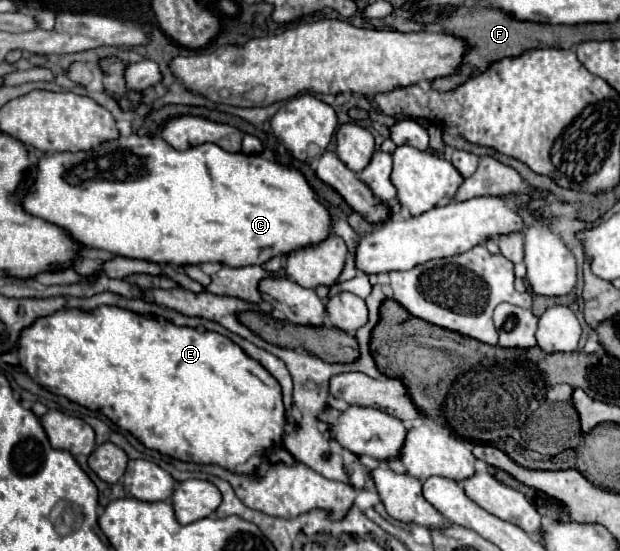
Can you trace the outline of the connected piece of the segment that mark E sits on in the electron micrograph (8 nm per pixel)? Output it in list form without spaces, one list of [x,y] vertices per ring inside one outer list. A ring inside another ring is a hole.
[[[100,307],[92,313],[68,309],[40,317],[24,329],[18,357],[32,381],[86,409],[102,411],[148,449],[180,461],[220,465],[230,473],[252,475],[266,461],[266,451],[284,439],[286,413],[280,383],[220,333],[160,323],[156,317],[136,315],[120,307]]]

